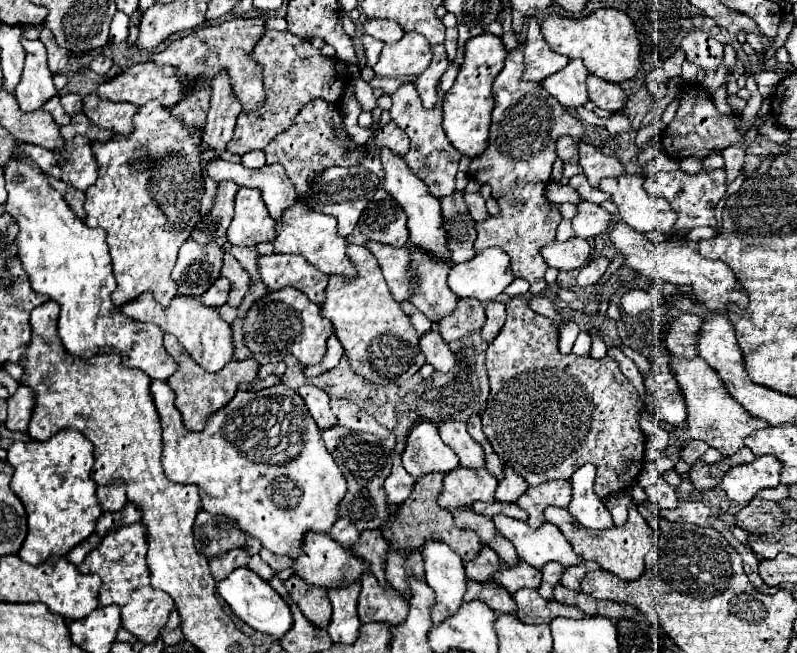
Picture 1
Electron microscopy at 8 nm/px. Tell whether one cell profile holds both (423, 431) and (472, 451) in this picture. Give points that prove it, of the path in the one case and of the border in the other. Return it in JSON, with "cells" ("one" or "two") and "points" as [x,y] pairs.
{"cells":"two","points":[[438,424],[437,427],[439,428],[442,440],[456,452],[460,459],[460,467]]}

